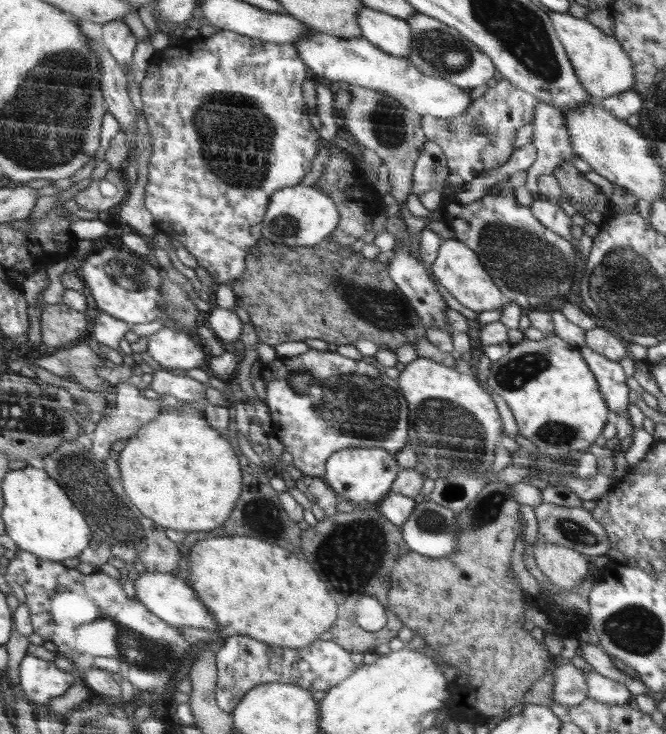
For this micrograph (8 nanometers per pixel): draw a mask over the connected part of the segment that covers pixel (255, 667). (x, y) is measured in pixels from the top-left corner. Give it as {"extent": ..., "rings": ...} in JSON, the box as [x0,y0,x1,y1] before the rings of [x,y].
{"extent":[216,635,356,712],"rings":[[[234,635],[217,646],[216,701],[222,710],[232,712],[245,695],[260,685],[294,683],[308,690],[328,691],[336,688],[356,670],[350,660],[350,652],[329,637],[312,642],[305,648],[283,648],[271,646],[261,640],[244,635]]]}

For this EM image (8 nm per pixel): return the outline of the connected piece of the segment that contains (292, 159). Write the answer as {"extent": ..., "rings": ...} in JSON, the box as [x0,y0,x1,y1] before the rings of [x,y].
{"extent":[141,29,320,290],"rings":[[[222,29],[210,37],[200,38],[200,46],[196,48],[182,47],[170,45],[164,50],[156,51],[148,65],[146,77],[141,82],[142,112],[148,124],[153,149],[148,162],[148,184],[144,188],[144,205],[152,213],[156,231],[179,241],[197,259],[198,266],[206,269],[214,277],[212,290],[216,290],[222,284],[234,284],[234,281],[245,272],[245,258],[250,248],[253,248],[263,236],[261,222],[266,214],[270,197],[281,188],[296,186],[310,172],[312,160],[318,154],[320,136],[310,124],[308,108],[302,93],[308,70],[304,66],[305,62],[300,60],[295,46],[265,42],[259,38],[250,38]]]}

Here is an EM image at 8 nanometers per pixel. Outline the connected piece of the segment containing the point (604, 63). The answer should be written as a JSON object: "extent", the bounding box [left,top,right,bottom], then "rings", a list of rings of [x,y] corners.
{"extent":[550,10,635,101],"rings":[[[550,10],[551,23],[559,36],[567,55],[573,60],[573,66],[585,90],[595,101],[616,94],[633,91],[635,86],[635,64],[627,54],[618,38],[604,34],[587,20],[574,18],[568,13],[556,13]]]}

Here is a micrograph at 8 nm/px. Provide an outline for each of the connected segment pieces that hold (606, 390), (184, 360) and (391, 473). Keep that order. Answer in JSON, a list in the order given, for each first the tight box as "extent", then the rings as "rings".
[{"extent":[581,346,630,415],"rings":[[[586,346],[581,348],[581,352],[589,363],[590,370],[600,382],[600,390],[605,395],[606,406],[609,407],[612,415],[628,413],[630,388],[626,385],[626,375],[620,363]]]},{"extent":[147,326,206,370],"rings":[[[166,326],[150,335],[147,351],[160,365],[188,370],[204,368],[206,354],[198,342],[194,342],[188,333],[180,329]]]},{"extent":[323,447,398,504],"rings":[[[350,447],[334,453],[329,458],[323,479],[340,498],[362,504],[364,498],[366,502],[376,502],[384,498],[390,492],[396,474],[398,474],[398,464],[396,464],[396,455],[391,451],[378,447]]]}]

